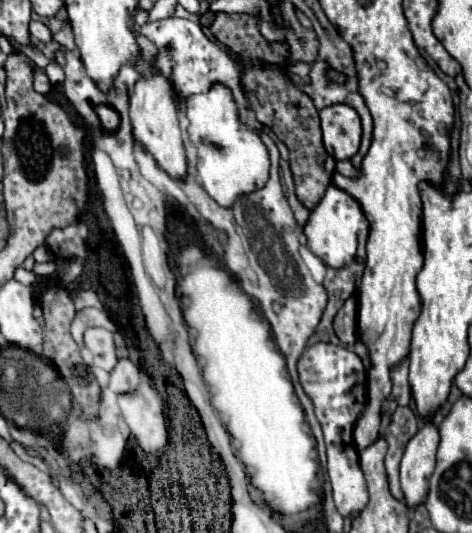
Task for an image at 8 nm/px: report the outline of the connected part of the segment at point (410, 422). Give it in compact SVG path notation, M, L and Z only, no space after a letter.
M397 406L393 416L385 420L381 428L381 438L385 438L389 444L389 450L385 456L389 488L397 500L403 500L403 492L399 488L399 462L401 462L405 444L417 434L417 428L419 428L417 418L409 406Z

